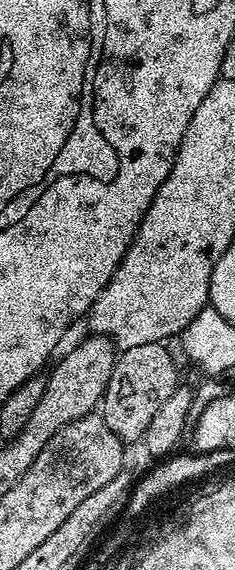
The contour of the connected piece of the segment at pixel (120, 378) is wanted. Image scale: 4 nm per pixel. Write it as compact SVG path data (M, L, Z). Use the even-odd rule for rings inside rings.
M164 343L134 345L120 351L102 400L102 414L109 429L125 444L138 440L142 433L146 433L147 426L162 408L162 403L176 391L176 374L178 368L170 359Z

